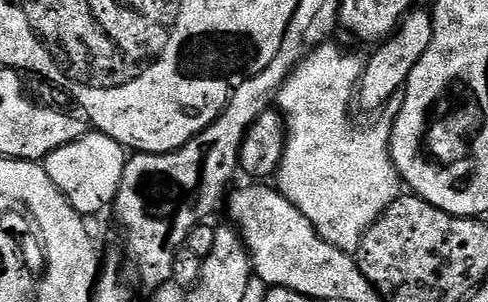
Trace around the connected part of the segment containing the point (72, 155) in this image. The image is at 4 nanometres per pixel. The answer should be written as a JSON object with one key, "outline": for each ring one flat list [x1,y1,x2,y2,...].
{"outline":[[88,130,74,142,58,146,58,150,44,157,42,163,50,182,58,186,76,212,86,216,107,213,115,205,129,159,129,153,118,142,114,142,114,138]]}

